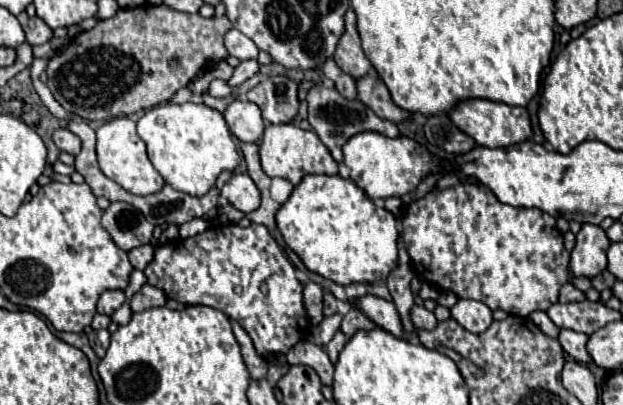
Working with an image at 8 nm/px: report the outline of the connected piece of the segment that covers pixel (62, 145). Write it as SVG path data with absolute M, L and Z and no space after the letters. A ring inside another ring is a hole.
M58 128L58 130L54 130L52 140L54 140L54 144L56 144L62 152L70 152L70 154L74 154L74 156L76 156L76 154L80 152L80 148L82 148L80 138L76 138L76 134L72 134L68 128Z

